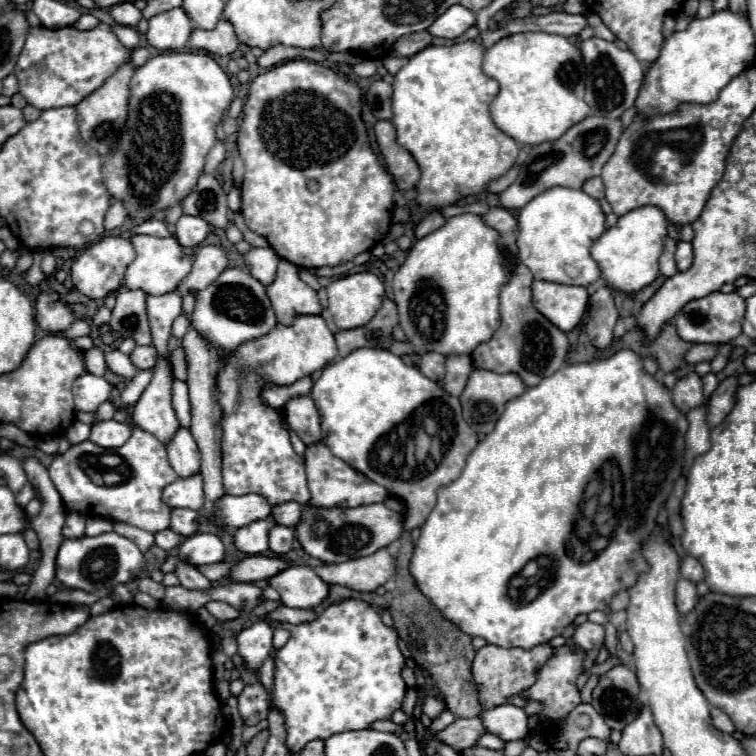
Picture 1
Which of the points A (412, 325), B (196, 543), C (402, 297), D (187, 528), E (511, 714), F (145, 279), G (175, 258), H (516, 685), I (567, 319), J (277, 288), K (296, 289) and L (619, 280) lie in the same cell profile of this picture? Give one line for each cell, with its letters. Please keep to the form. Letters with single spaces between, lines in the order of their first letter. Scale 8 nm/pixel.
A C
B
D
E
F G
H
I
J K
L

